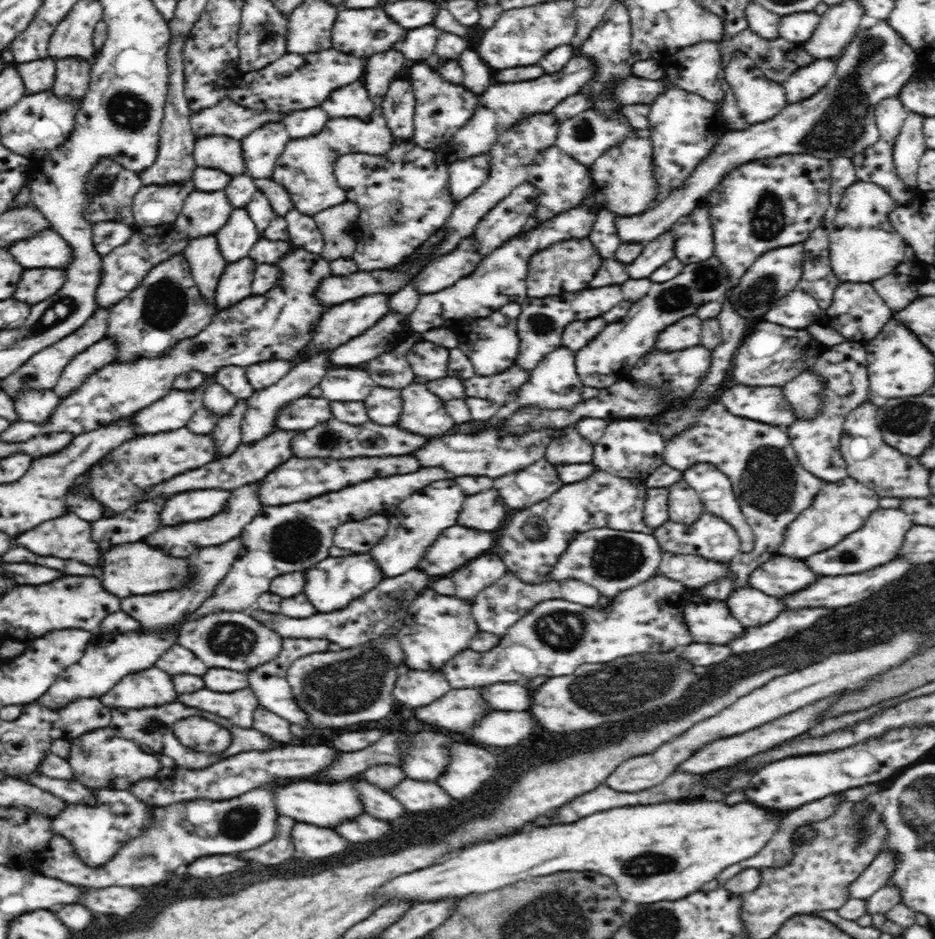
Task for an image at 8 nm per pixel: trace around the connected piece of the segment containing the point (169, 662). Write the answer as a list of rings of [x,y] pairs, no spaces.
[[[174,646],[170,648],[170,652],[162,654],[162,660],[156,662],[156,668],[162,668],[164,672],[170,672],[170,676],[174,674],[194,674],[194,676],[202,676],[206,674],[206,664],[196,658],[190,650],[182,648],[182,646]]]

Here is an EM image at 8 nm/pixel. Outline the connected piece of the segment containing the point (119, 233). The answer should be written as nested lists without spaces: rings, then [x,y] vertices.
[[[102,221],[94,223],[94,249],[104,257],[109,252],[112,252],[114,248],[119,248],[126,244],[132,236],[134,229],[122,222]]]

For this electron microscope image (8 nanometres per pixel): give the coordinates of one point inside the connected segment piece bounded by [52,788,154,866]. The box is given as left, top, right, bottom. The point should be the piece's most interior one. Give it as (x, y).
(97, 831)

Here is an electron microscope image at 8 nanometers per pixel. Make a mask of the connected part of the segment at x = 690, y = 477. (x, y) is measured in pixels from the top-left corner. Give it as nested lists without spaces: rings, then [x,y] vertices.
[[[696,463],[684,472],[684,480],[700,494],[704,512],[712,512],[724,518],[738,533],[742,552],[754,548],[754,534],[746,518],[740,514],[741,508],[734,500],[730,480],[712,463]]]

